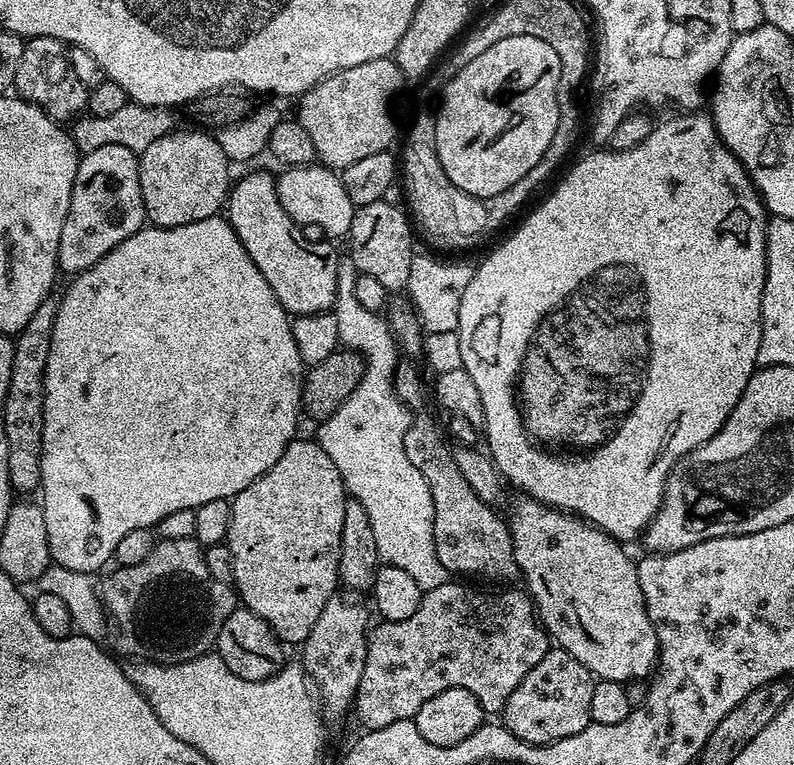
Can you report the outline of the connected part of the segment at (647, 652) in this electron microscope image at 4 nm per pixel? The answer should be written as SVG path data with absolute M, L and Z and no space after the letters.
M519 499L511 501L512 513L506 516L513 540L513 556L519 575L524 575L528 583L526 591L538 619L555 647L564 648L578 658L578 662L582 662L582 666L586 666L596 680L629 682L651 677L658 663L660 647L644 605L642 586L638 586L637 561L624 553L625 545L621 541L589 520L550 508L541 500Z

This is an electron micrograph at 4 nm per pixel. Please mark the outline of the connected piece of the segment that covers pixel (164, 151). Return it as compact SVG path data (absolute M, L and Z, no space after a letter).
M174 130L146 150L139 153L140 157L140 181L142 182L142 198L144 199L144 215L149 225L158 228L173 228L174 226L186 226L190 222L202 222L202 218L210 218L217 215L225 207L230 191L230 179L228 180L228 168L230 161L222 150L215 135L208 132L180 132Z

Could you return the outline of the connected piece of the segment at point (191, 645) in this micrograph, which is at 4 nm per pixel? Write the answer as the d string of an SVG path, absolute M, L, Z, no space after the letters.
M195 538L160 540L152 552L138 566L113 567L113 572L102 580L102 599L107 615L116 623L116 648L124 656L136 656L137 661L157 664L181 664L199 656L207 656L216 647L222 622L238 606L232 584L218 582L206 570L204 548Z

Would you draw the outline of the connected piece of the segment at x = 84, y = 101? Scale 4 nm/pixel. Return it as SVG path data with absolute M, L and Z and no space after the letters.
M33 36L27 41L22 62L18 62L14 85L15 95L21 100L29 100L38 105L51 120L68 122L87 109L89 91L82 78L74 74L74 66L70 66L68 48L63 40L49 36Z

